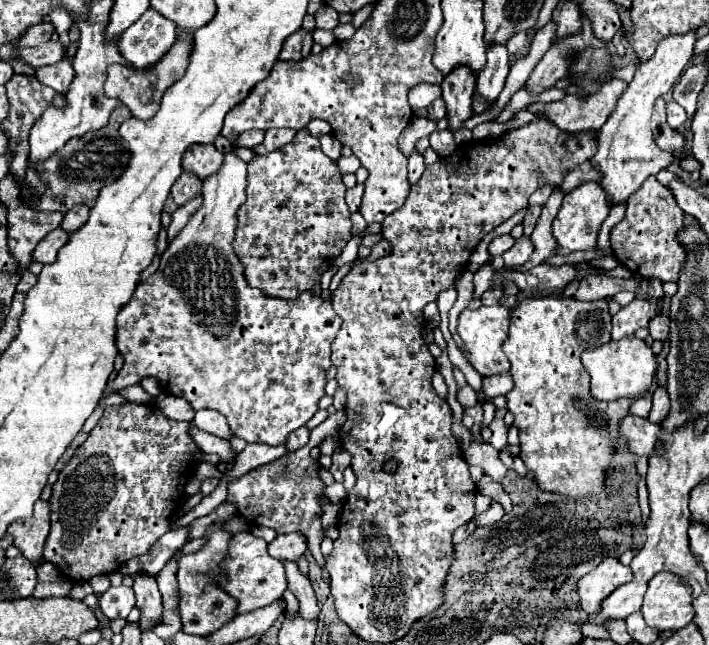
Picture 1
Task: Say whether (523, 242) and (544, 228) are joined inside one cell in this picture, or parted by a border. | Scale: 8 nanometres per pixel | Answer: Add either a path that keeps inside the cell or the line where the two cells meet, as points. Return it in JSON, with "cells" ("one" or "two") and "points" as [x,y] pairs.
{"cells":"two","points":[[505,266],[520,267],[530,260],[530,257],[534,252],[534,246],[532,240],[530,239],[530,236]]}

